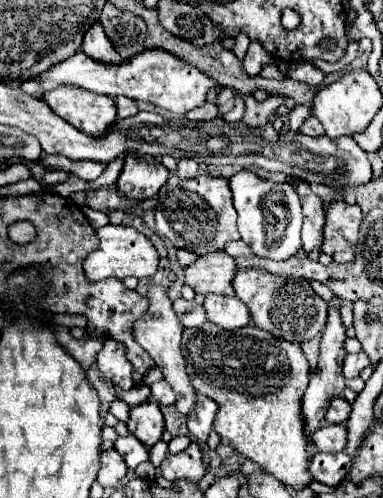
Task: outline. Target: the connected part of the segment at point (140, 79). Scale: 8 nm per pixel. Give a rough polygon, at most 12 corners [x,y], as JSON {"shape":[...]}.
{"shape":[[159,48],[121,64],[77,50],[35,80],[143,100],[181,116],[217,88],[211,76]]}

